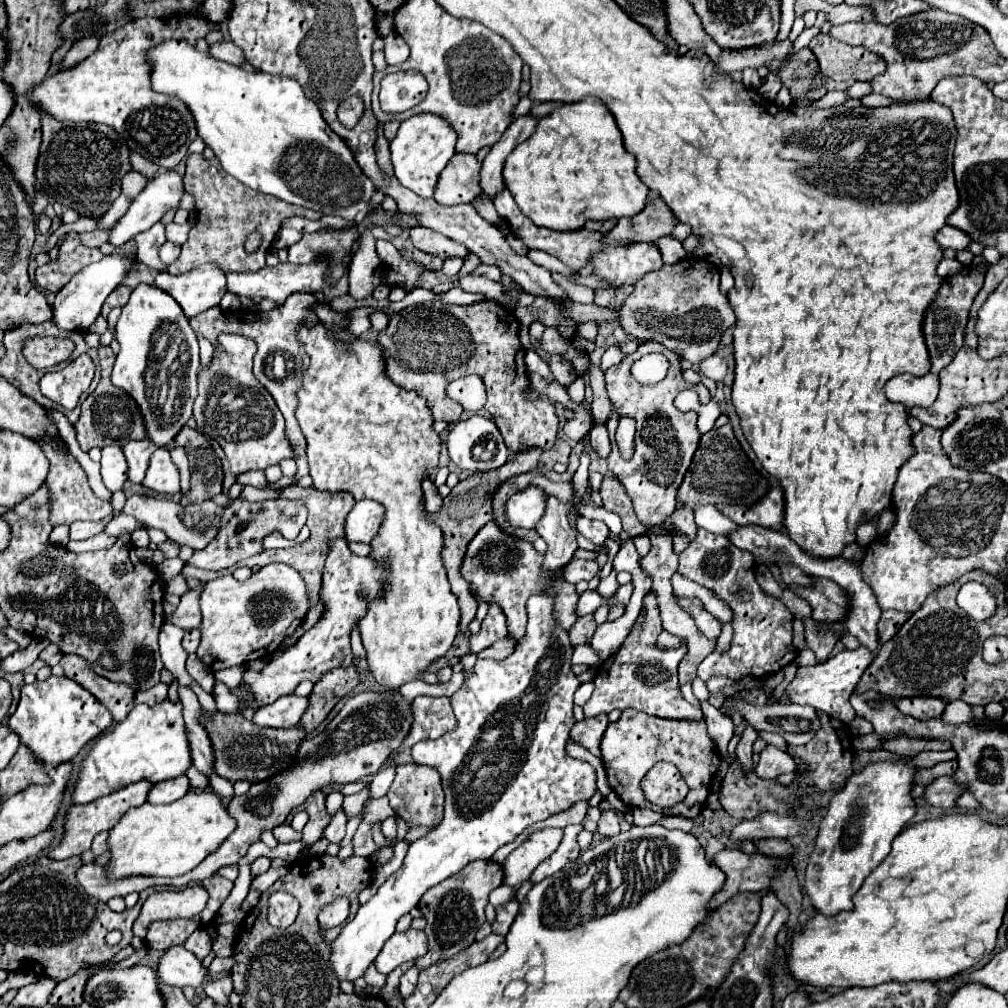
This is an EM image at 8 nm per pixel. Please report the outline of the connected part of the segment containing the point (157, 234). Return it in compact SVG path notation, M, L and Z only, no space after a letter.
M157 222L141 236L135 236L137 242L137 260L153 270L167 270L167 266L159 260L159 248L165 244L165 224Z

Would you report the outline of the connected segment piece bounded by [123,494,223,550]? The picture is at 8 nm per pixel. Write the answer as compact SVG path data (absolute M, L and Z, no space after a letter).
M131 496L127 498L127 504L123 508L125 514L135 516L141 524L151 526L151 528L159 528L167 534L169 540L181 544L181 546L191 546L193 550L203 550L221 530L221 516L223 510L221 506L217 506L215 502L203 502L203 504L189 504L187 508L165 500L165 498L151 498L151 496Z

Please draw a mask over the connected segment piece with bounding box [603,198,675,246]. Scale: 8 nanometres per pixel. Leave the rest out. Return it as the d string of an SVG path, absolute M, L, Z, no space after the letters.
M661 198L649 200L647 206L635 214L619 218L617 226L607 232L605 244L637 244L637 242L655 242L661 236L669 236L675 226L675 216Z

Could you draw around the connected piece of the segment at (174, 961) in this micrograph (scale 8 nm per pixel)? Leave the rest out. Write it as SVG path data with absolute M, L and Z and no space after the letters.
M181 944L169 946L165 954L159 958L157 974L165 984L173 986L201 986L205 982L207 970L201 966L201 960L195 960L189 950L185 950Z

